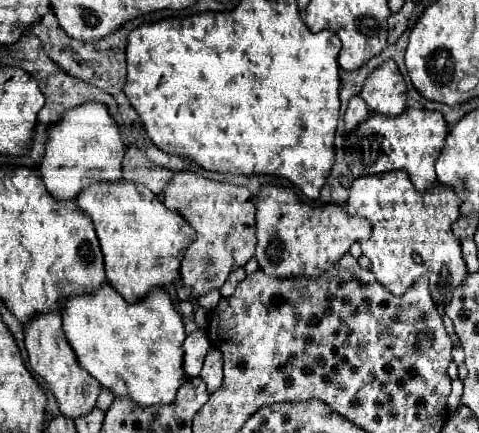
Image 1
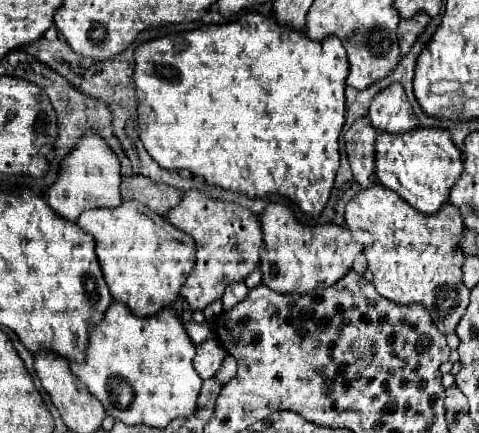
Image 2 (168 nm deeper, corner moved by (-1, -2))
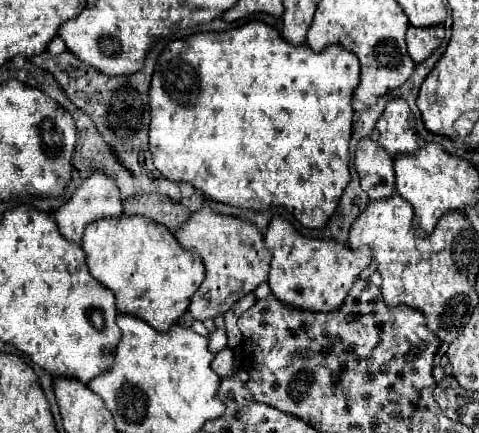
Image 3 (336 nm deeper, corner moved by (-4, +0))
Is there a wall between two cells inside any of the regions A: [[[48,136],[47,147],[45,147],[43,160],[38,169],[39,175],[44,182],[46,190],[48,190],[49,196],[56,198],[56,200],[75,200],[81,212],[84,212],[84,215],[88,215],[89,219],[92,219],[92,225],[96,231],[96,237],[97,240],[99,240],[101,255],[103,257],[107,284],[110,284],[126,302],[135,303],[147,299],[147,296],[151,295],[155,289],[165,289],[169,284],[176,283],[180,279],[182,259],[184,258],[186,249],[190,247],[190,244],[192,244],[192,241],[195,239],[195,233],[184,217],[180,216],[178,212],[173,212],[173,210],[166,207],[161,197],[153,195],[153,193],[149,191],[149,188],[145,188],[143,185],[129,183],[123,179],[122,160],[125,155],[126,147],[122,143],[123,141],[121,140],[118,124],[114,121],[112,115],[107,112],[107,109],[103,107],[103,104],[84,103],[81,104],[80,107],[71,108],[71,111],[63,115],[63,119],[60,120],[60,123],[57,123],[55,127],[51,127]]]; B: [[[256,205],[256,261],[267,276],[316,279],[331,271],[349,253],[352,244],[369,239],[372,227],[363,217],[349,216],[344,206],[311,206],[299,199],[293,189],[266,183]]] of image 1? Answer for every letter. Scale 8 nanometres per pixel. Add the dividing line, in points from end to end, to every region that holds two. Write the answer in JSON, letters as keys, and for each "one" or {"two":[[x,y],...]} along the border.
{"A":{"two":[[122,180],[114,182],[101,182],[99,180],[90,183],[75,199]]},"B":"one"}

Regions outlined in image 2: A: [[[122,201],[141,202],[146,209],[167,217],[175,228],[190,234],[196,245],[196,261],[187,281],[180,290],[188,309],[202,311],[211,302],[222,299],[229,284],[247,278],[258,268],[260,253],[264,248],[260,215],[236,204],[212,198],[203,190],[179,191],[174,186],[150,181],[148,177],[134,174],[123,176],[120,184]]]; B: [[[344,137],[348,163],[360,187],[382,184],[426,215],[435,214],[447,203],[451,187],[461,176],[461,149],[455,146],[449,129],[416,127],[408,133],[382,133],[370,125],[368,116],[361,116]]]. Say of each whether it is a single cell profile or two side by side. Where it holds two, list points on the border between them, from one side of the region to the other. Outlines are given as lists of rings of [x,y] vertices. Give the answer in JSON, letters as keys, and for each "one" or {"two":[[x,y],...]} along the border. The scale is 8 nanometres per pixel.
{"A":{"two":[[182,191],[180,199],[166,216]]},"B":{"two":[[378,131],[373,143],[373,175],[376,182]]}}

